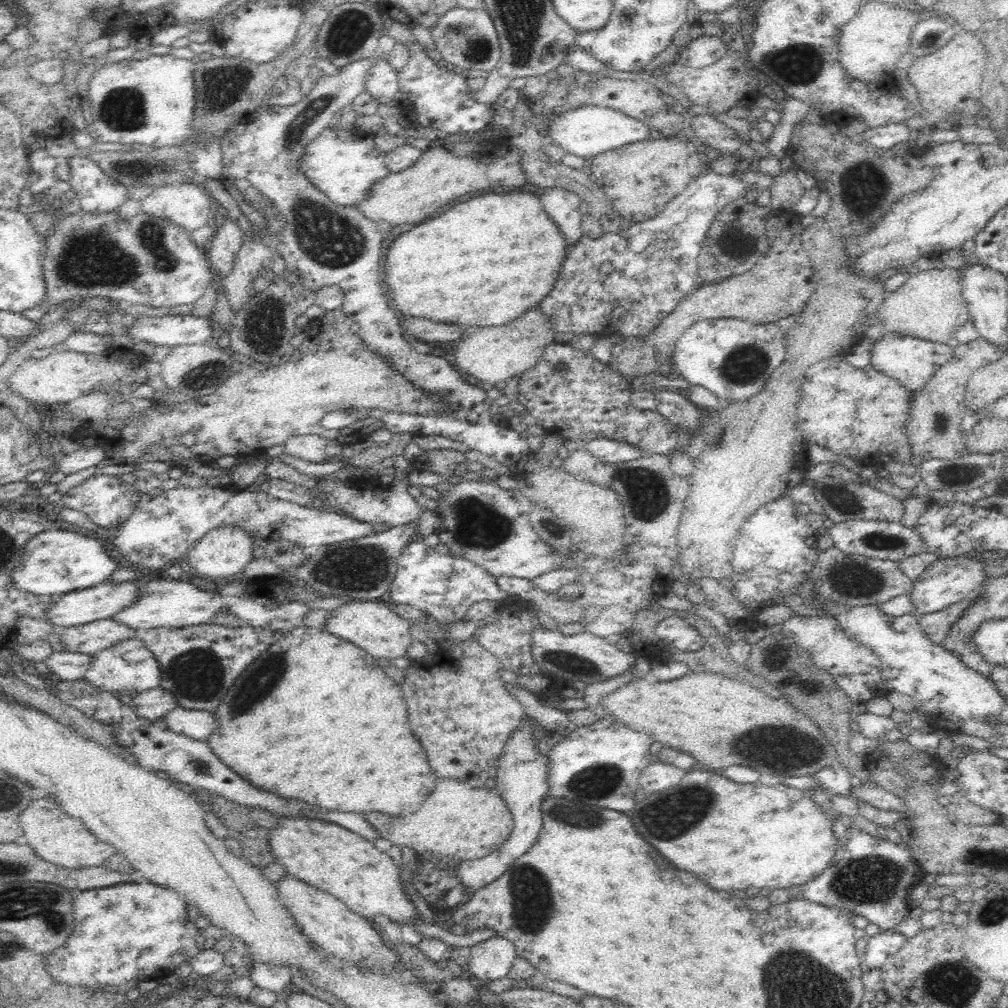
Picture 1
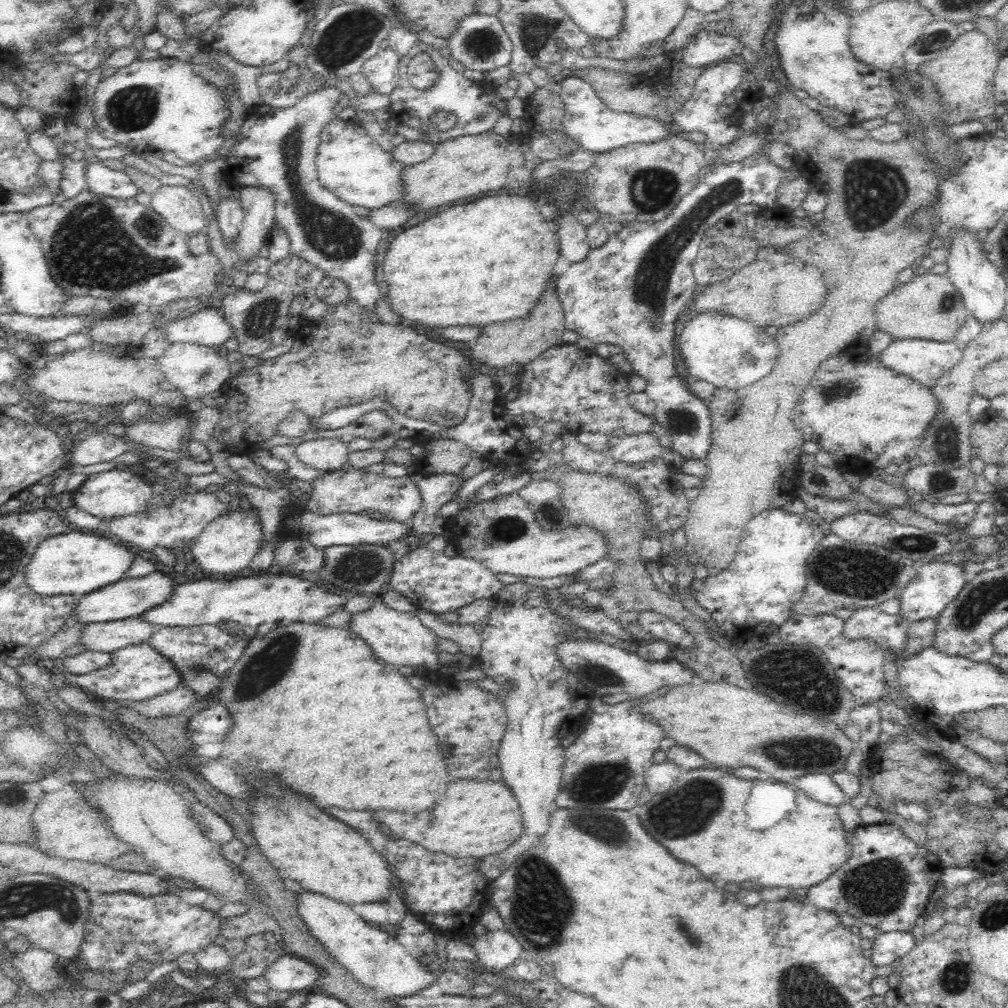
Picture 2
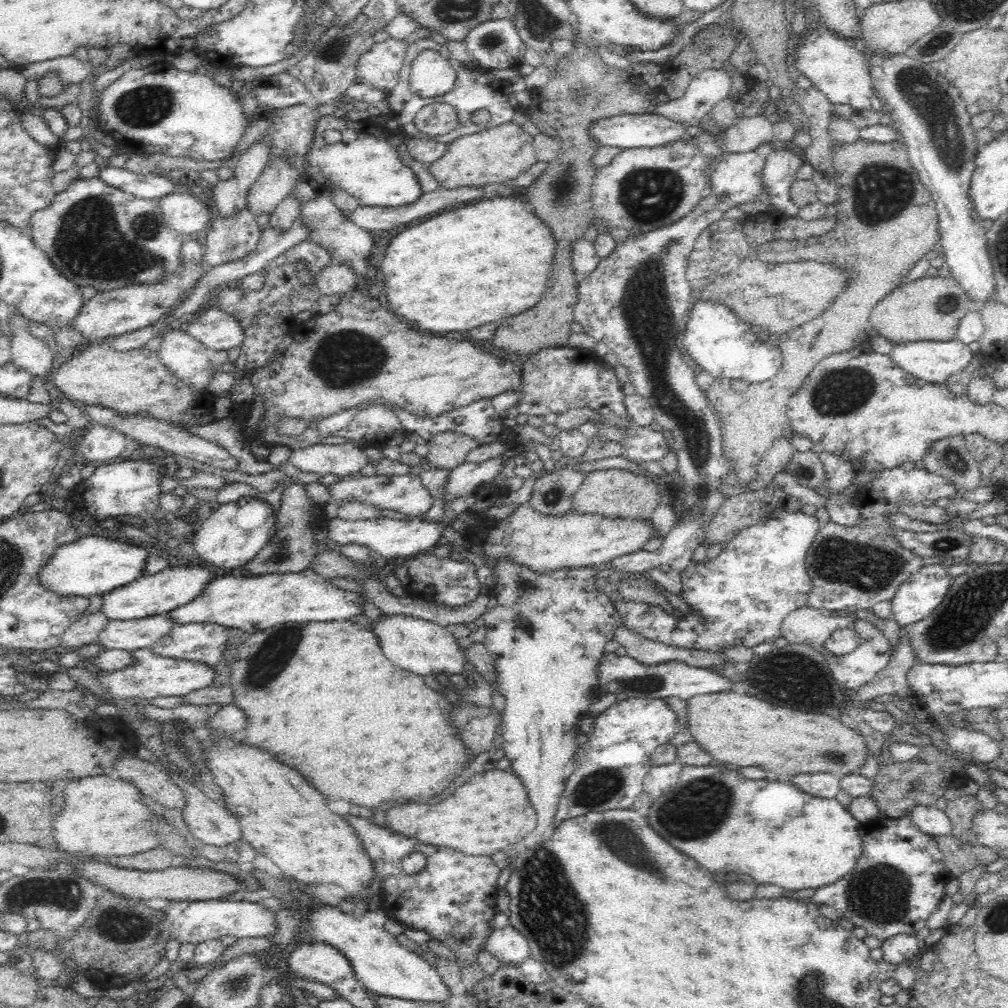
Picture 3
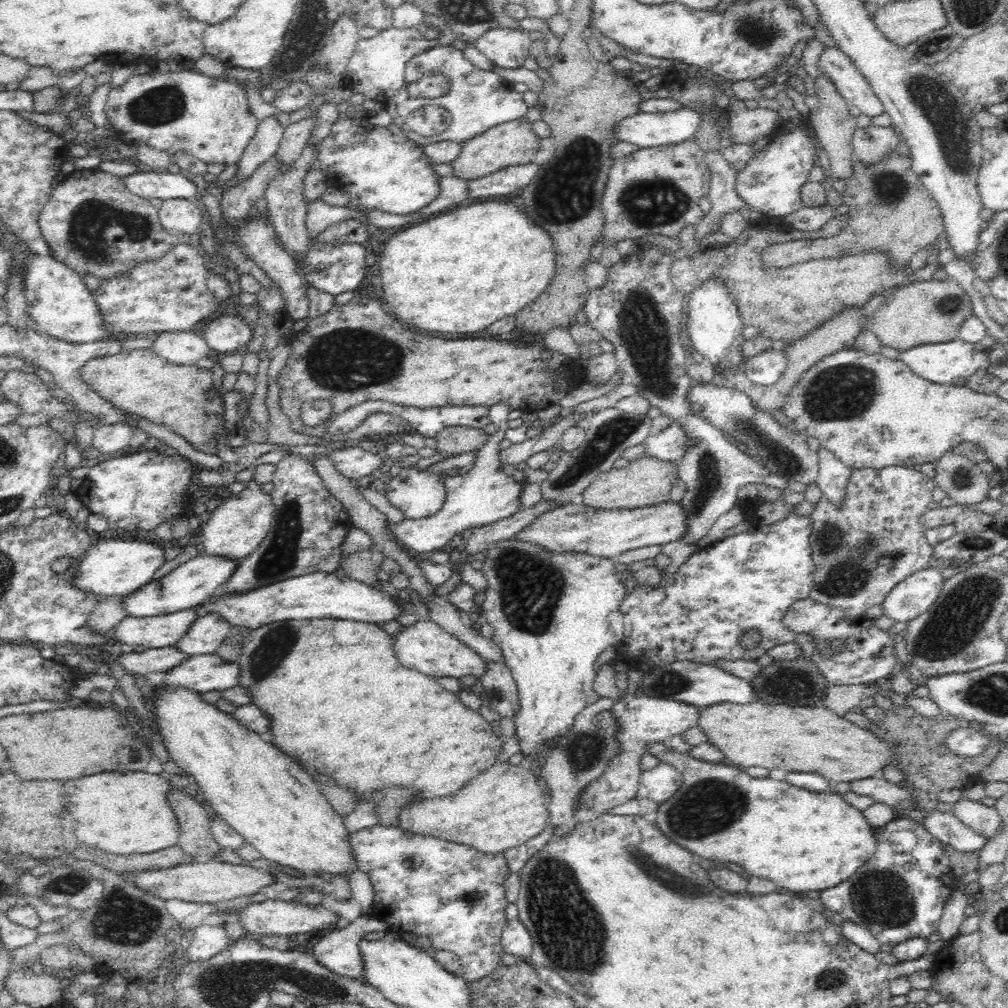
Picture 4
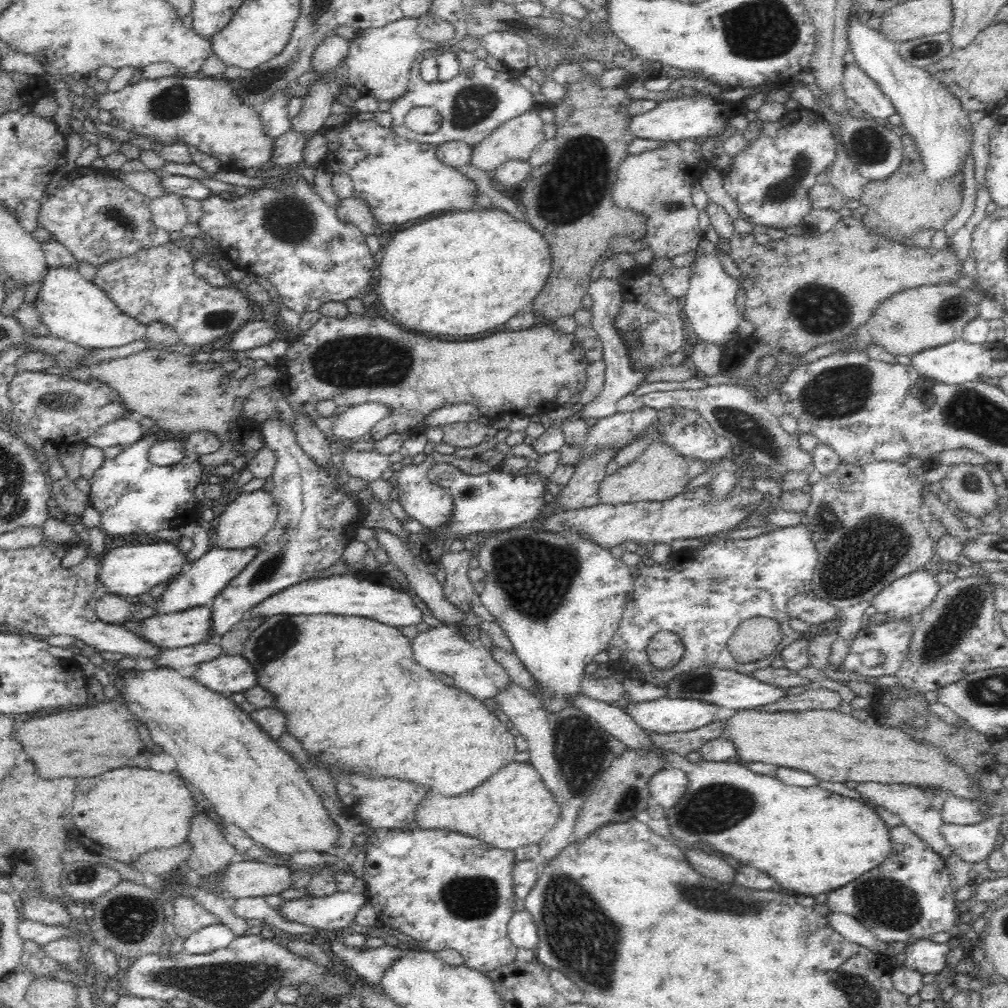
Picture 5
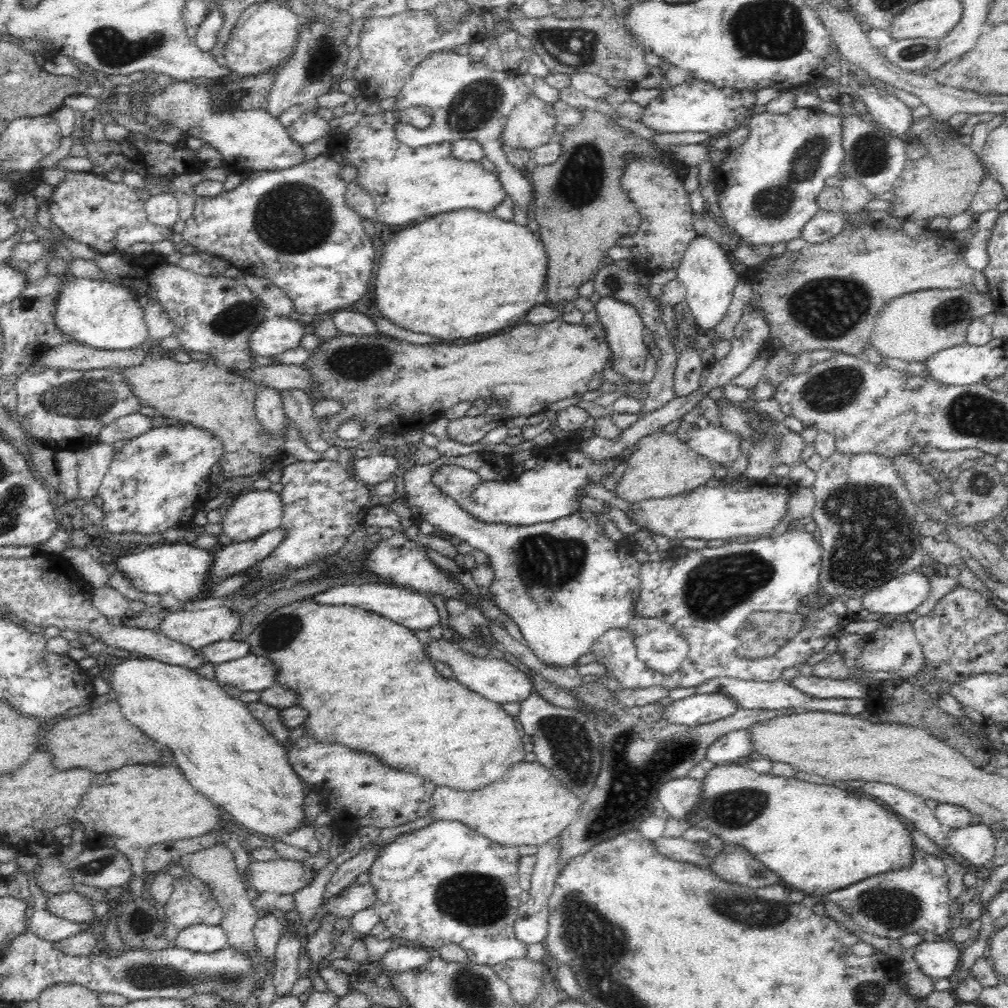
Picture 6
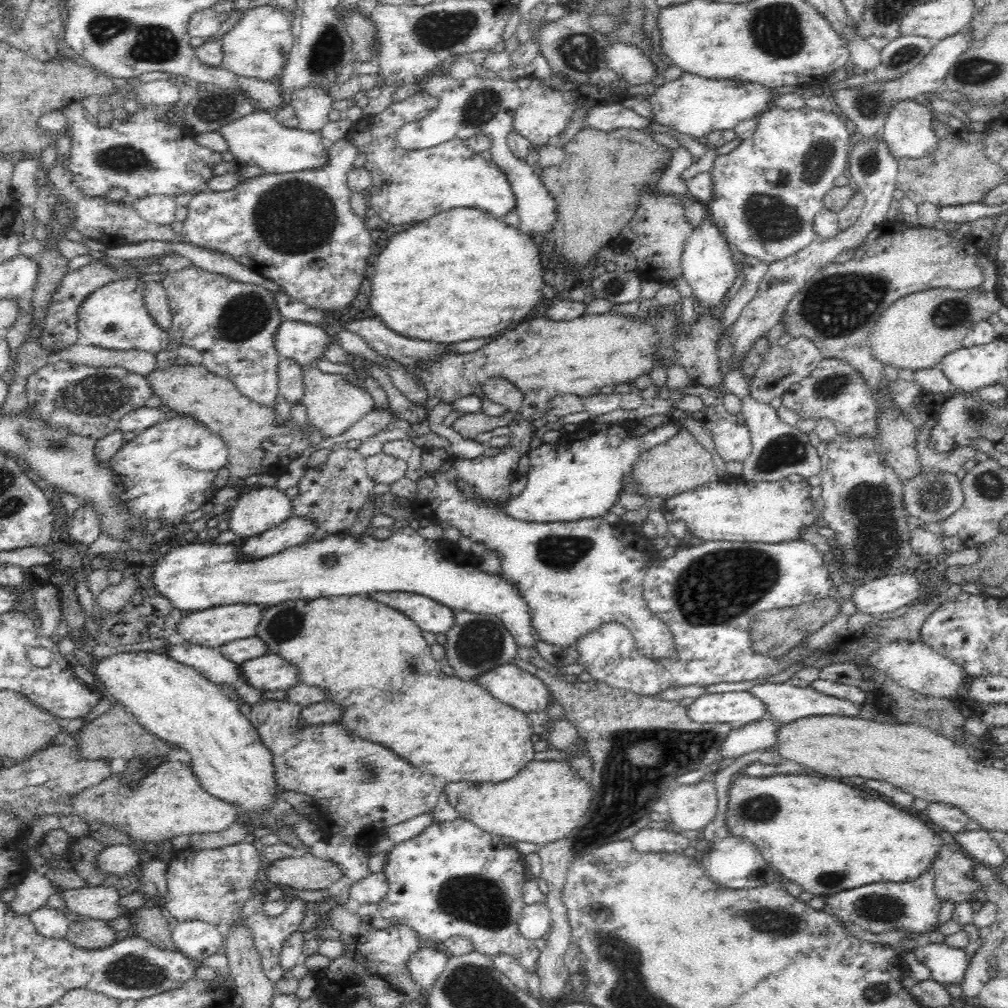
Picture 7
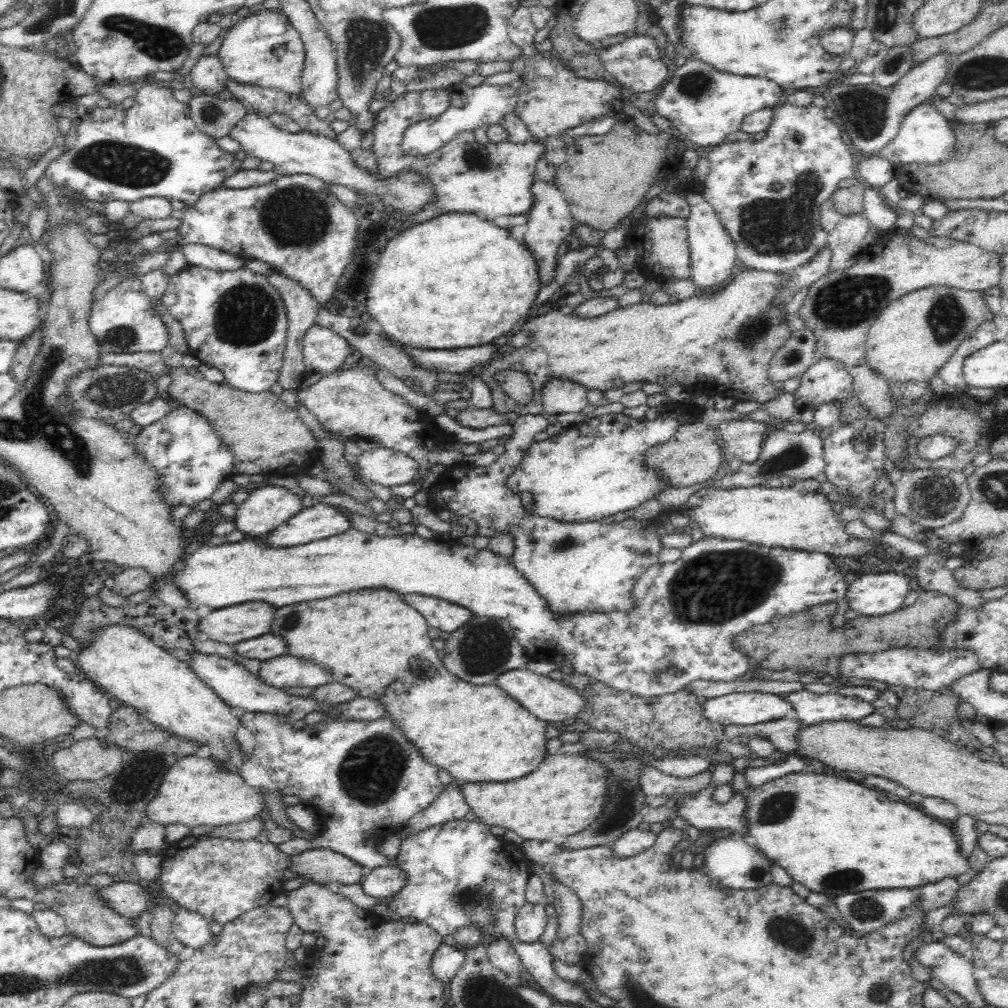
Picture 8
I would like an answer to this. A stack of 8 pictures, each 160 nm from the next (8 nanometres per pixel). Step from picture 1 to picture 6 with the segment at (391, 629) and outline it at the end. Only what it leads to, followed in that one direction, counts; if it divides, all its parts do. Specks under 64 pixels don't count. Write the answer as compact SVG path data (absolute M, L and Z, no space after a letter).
M438 638L438 640L430 640L426 653L434 662L441 661L442 664L449 666L455 675L455 679L468 690L477 692L480 696L484 696L485 699L498 705L505 704L505 702L521 703L534 693L531 680L526 673L504 661L504 659L476 657L476 655L464 651L461 644L453 639Z

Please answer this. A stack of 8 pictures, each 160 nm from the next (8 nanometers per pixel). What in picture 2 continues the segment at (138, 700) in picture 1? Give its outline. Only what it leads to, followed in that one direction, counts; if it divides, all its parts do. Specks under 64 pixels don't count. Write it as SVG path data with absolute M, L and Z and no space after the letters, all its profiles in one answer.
M182 685L151 699L130 702L129 708L146 717L161 718L184 713L198 702L197 694Z

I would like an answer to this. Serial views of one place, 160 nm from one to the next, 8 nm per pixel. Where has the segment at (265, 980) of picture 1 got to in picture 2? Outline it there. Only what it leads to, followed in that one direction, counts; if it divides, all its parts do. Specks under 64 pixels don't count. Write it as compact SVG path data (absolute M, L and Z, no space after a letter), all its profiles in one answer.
M289 953L277 958L263 972L270 989L278 992L287 990L293 993L302 992L306 987L315 985L322 975L323 970L315 964Z

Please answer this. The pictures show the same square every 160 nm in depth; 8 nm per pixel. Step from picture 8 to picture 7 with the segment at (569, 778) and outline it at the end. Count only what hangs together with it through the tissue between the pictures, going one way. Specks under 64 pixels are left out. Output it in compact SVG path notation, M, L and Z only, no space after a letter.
M532 759L520 772L500 783L482 784L445 784L445 793L448 804L456 809L460 819L470 820L478 828L492 833L494 836L508 836L518 842L532 842L534 844L545 845L555 840L560 840L578 826L580 818L586 814L591 803L592 791L588 788L589 781L584 782L582 778L576 778L576 772L571 769L570 764L554 760Z

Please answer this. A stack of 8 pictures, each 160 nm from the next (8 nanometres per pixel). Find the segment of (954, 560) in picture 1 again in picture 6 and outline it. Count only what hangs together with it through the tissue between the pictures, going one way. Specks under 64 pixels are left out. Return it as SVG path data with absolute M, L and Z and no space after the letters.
M920 572L896 576L893 580L872 588L862 598L863 613L884 616L913 612L930 597L930 580Z

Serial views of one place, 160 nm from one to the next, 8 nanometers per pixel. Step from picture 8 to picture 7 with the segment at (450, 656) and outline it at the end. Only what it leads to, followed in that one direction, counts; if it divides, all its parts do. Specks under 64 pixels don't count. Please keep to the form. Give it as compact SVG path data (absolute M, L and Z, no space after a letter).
M454 611L453 617L452 628L446 634L445 656L458 679L463 682L475 680L484 671L500 664L512 663L517 657L518 646L498 617L466 611Z

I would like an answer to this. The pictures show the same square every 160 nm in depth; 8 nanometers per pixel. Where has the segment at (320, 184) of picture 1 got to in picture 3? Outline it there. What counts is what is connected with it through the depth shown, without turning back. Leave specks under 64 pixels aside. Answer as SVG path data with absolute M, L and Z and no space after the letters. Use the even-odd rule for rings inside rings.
M333 115L321 116L318 120L315 140L308 150L309 175L320 184L344 189L360 206L403 207L413 203L422 192L414 171L400 161L399 146L390 144L384 136L376 136L366 130L350 130L346 124L346 119L339 120ZM329 129L340 131L342 140L326 143L324 132Z

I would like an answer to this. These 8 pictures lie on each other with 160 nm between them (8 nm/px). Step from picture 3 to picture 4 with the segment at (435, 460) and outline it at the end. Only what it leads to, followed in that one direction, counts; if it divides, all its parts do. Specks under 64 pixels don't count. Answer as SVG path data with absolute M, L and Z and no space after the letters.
M448 426L438 432L435 439L436 445L431 452L439 452L444 458L450 458L482 448L489 435L479 428Z

